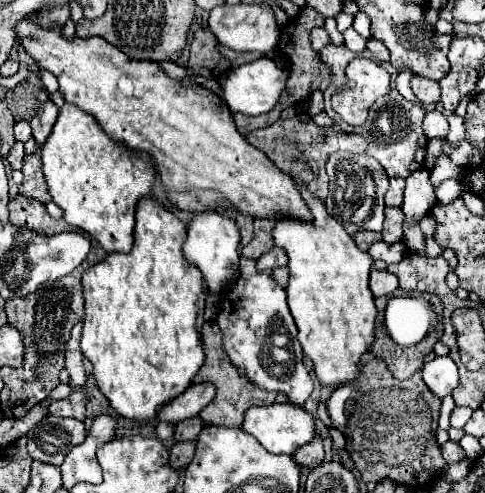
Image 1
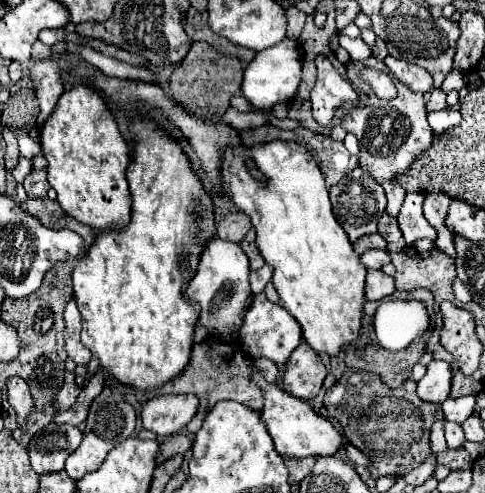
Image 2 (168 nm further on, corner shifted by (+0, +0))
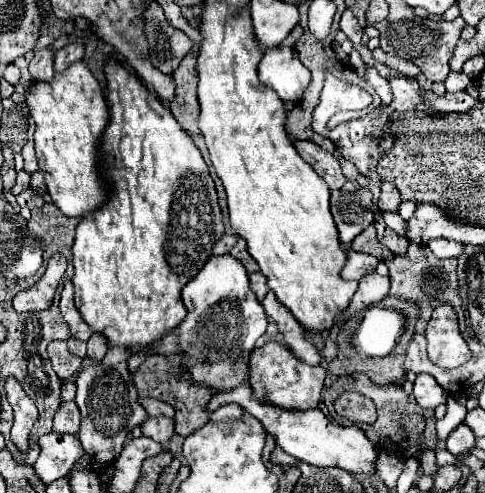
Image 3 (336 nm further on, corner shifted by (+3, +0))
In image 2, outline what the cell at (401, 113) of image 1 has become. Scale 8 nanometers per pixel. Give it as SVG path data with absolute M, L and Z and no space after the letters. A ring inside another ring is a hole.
M391 75L395 87L397 87L397 97L391 101L375 99L373 105L359 105L351 109L345 119L343 127L353 133L359 143L361 143L361 155L359 155L359 165L371 173L371 177L377 183L395 179L399 173L407 171L411 163L431 145L433 141L433 131L427 123L427 105L423 95L411 91L407 85L397 81Z

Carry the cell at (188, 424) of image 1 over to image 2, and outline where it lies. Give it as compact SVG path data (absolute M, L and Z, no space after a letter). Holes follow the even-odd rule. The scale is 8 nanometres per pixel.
M175 433L175 435L167 437L167 439L161 443L159 455L155 457L155 461L157 461L157 465L159 465L159 463L167 461L167 459L173 457L173 455L185 455L185 451L189 451L189 449L191 449L191 439L189 439L187 435L183 435L183 433Z

